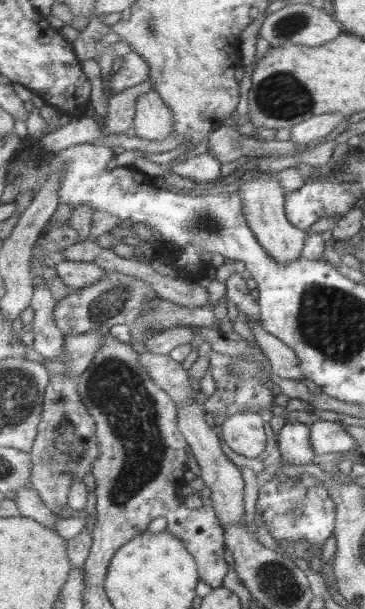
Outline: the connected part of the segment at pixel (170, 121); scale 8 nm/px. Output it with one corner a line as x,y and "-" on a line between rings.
158,91
147,92
145,96
141,96
137,109
139,112
135,129
141,139
162,143
163,140
174,136
177,126
175,111

